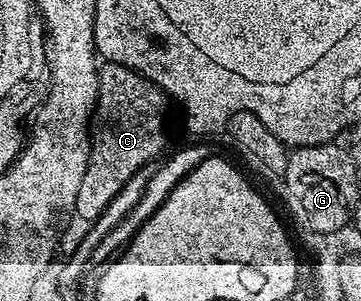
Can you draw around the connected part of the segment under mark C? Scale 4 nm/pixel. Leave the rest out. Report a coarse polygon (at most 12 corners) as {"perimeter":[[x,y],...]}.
{"perimeter":[[140,72],[97,74],[73,212],[91,222],[165,148],[167,97]]}

